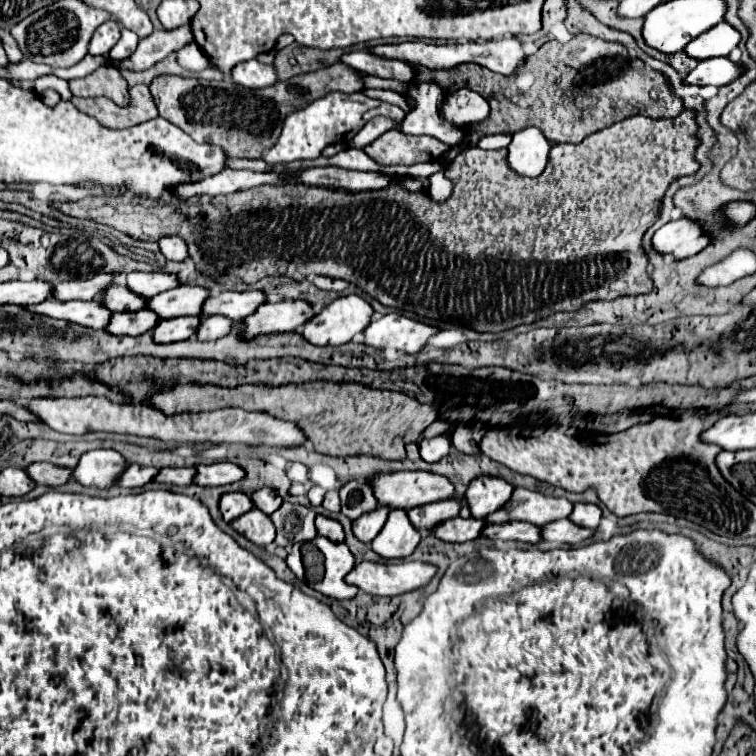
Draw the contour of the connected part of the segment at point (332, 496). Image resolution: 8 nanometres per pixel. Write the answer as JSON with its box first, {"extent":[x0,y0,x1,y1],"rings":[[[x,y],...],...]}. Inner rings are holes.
{"extent":[323,489,339,513],"rings":[[[335,489],[327,491],[325,501],[323,501],[323,507],[325,507],[327,511],[331,511],[331,513],[339,513],[339,493],[337,493]]]}

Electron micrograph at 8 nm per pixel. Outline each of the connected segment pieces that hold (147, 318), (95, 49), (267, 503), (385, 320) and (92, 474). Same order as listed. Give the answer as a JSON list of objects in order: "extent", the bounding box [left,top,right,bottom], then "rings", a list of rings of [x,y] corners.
[{"extent":[105,309,157,335],"rings":[[[141,309],[135,313],[113,313],[109,319],[109,327],[105,327],[113,335],[143,335],[157,325],[157,315],[149,309]]]},{"extent":[89,19,121,55],"rings":[[[111,19],[111,21],[105,21],[95,33],[93,33],[93,39],[91,39],[91,45],[89,45],[89,53],[91,55],[107,55],[113,45],[119,41],[121,33],[119,33],[119,25]]]},{"extent":[251,487,283,515],"rings":[[[263,487],[263,489],[255,491],[255,493],[251,495],[251,501],[253,501],[253,505],[255,505],[257,509],[261,509],[265,515],[275,513],[275,511],[281,507],[281,503],[283,503],[283,499],[277,495],[277,491],[273,491],[273,489],[269,489],[269,487]]]},{"extent":[363,313,437,353],"rings":[[[387,313],[365,327],[363,343],[375,349],[395,347],[403,353],[417,353],[435,333],[437,329],[431,325],[407,319],[399,313]]]},{"extent":[73,449,125,487],"rings":[[[95,449],[81,455],[79,465],[73,469],[73,475],[81,485],[95,487],[111,487],[119,479],[121,471],[125,471],[125,459],[113,449]]]}]

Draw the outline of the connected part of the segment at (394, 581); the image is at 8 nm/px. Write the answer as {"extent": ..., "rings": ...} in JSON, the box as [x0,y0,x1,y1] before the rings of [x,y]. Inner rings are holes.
{"extent":[345,561,437,597],"rings":[[[361,561],[353,567],[353,571],[347,573],[345,581],[369,595],[393,597],[427,585],[435,571],[437,567],[423,561],[407,561],[395,565]]]}

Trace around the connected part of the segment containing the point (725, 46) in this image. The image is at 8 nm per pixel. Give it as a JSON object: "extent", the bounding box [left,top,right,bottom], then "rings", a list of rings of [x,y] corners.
{"extent":[683,23,739,61],"rings":[[[719,23],[717,27],[705,31],[705,35],[693,39],[693,43],[687,43],[683,51],[687,53],[687,57],[697,61],[711,57],[727,57],[737,47],[739,39],[739,33],[731,25]]]}

